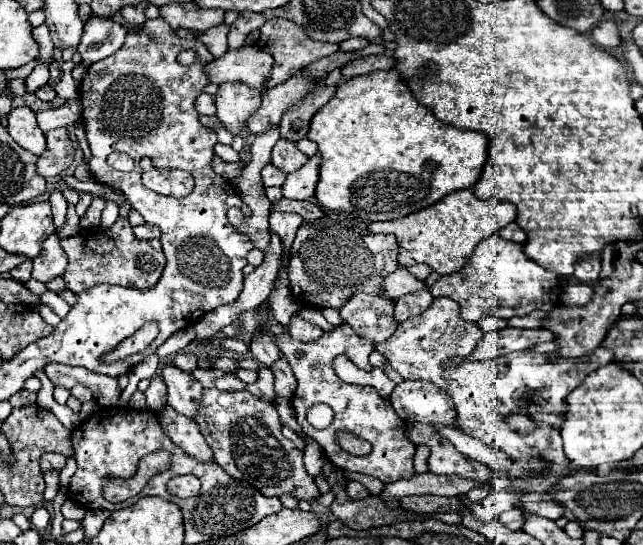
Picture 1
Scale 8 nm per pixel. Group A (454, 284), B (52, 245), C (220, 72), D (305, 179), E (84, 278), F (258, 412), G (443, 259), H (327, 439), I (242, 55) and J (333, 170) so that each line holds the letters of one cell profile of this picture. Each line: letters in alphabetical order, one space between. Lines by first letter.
A
B
C I
D
E
F
G
H
J

